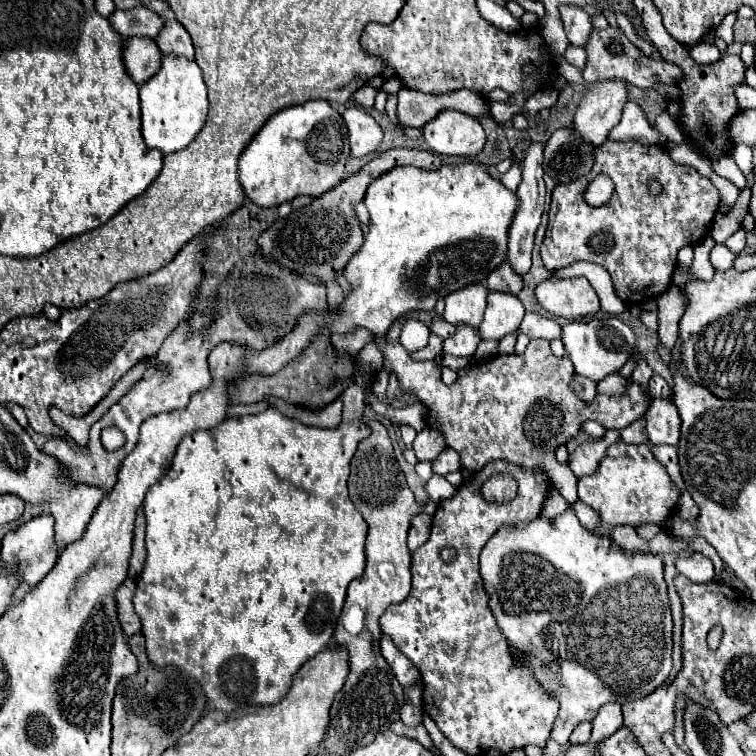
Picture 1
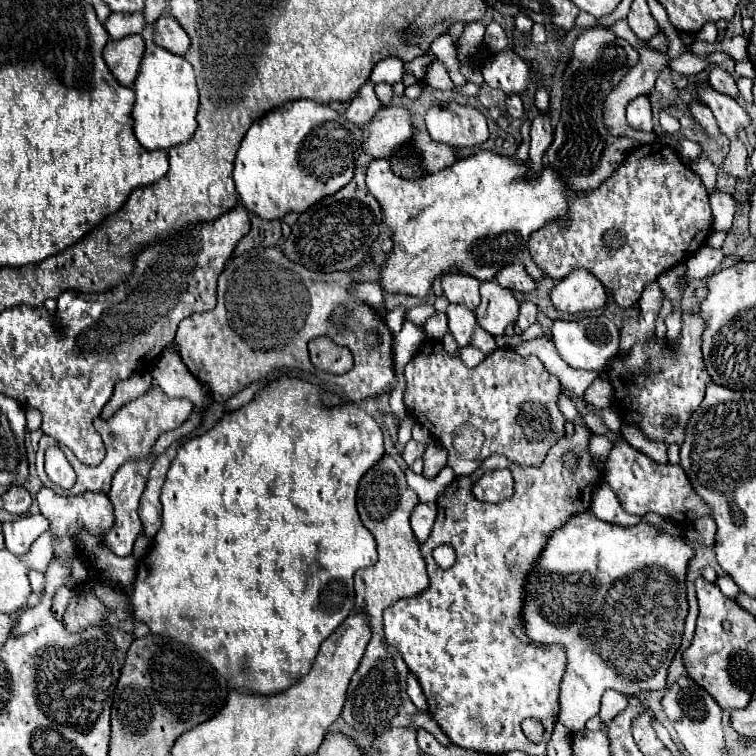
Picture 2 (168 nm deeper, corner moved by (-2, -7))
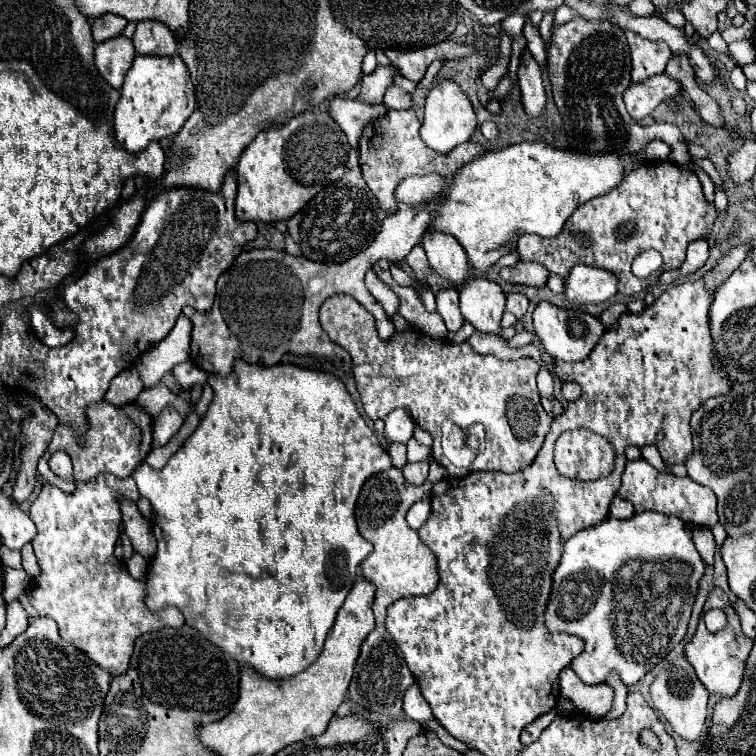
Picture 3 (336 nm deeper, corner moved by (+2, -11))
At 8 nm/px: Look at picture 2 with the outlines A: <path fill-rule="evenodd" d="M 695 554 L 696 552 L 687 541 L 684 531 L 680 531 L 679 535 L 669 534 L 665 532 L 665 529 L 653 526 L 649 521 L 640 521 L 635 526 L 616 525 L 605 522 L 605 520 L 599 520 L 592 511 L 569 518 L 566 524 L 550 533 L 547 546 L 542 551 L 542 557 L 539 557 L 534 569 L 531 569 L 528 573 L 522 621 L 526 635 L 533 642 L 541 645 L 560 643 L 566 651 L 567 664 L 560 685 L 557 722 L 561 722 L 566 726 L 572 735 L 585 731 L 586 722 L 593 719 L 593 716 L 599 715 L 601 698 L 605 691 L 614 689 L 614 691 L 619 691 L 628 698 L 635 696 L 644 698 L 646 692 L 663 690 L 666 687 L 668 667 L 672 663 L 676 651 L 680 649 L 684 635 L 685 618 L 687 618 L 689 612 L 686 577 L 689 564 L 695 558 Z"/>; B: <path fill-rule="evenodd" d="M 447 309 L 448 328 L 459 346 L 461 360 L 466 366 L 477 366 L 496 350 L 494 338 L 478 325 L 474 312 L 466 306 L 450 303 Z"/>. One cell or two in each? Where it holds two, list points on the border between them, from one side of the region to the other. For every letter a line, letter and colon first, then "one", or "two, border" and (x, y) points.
A: one
B: two, border (459, 348), (471, 343), (484, 355)

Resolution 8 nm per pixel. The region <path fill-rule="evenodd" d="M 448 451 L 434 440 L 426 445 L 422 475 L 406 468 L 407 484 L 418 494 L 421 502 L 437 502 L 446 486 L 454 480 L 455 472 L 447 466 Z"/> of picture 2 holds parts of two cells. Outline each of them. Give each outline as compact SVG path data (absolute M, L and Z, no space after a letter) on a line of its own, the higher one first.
M434 440L426 445L423 459L422 477L433 479L447 467L448 451Z
M411 467L406 468L405 477L407 484L418 494L421 502L437 502L446 486L454 480L455 472L452 467L443 468L433 479L424 478L421 474L415 474Z

